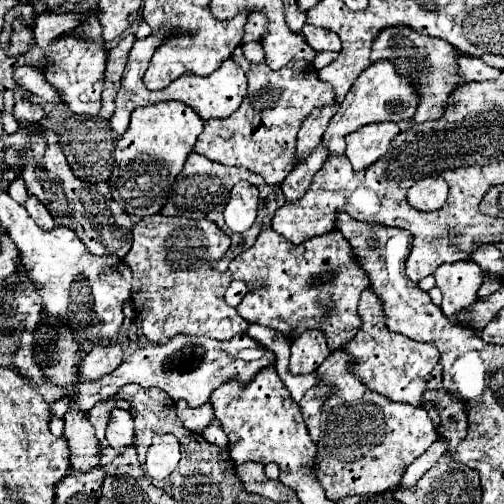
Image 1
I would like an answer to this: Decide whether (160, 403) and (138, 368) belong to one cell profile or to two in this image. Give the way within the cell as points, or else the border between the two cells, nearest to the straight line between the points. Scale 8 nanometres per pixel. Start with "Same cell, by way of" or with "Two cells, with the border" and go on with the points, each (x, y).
Two cells, with the border (112, 398), (120, 388), (127, 387), (130, 384), (138, 384), (139, 387), (147, 389), (159, 388), (159, 391), (165, 392), (175, 403)

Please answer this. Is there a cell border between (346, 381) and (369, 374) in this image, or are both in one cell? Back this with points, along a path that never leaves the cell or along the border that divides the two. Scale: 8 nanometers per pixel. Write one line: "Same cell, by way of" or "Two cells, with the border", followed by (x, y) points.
Two cells, with the border (344, 349), (344, 352), (351, 356), (351, 359), (349, 359), (351, 362), (350, 370), (368, 390), (398, 402)

